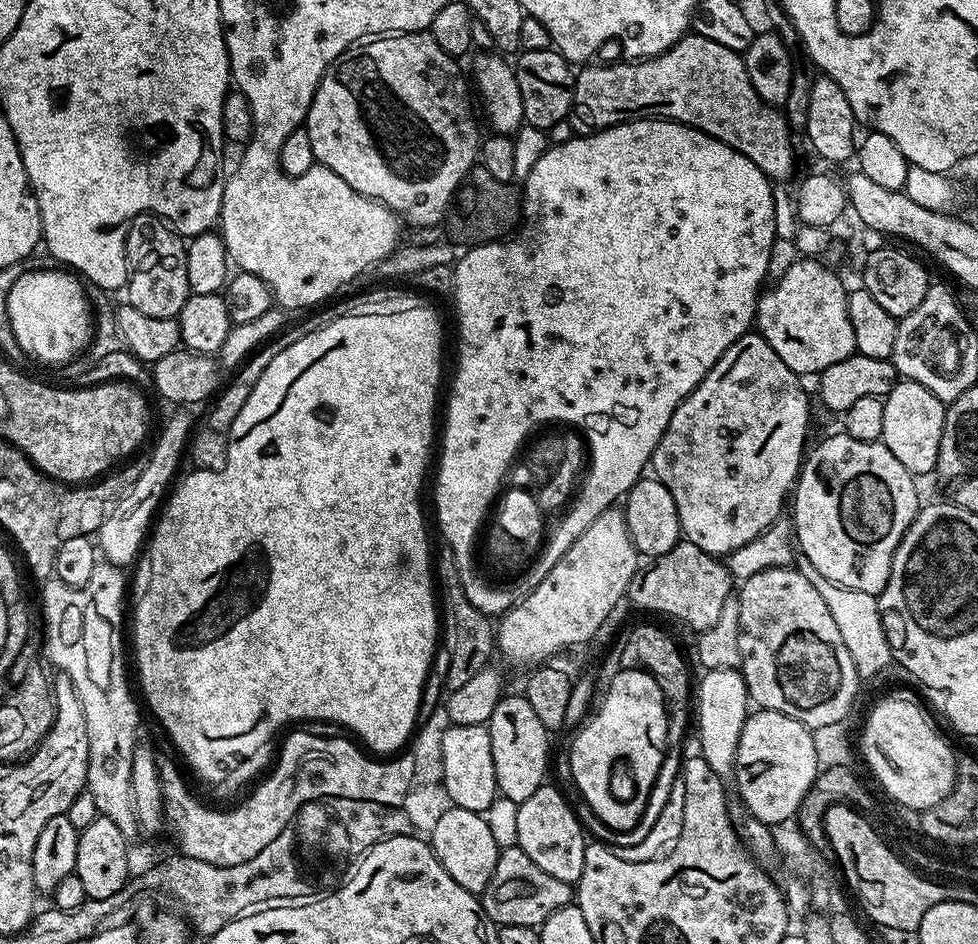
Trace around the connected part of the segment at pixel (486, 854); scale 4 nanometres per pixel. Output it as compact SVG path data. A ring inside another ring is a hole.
M455 806L446 810L446 814L443 814L430 833L430 843L438 862L444 867L446 874L450 874L454 882L458 882L458 886L477 894L483 893L494 874L494 866L502 850L494 842L490 826L486 826L481 813Z

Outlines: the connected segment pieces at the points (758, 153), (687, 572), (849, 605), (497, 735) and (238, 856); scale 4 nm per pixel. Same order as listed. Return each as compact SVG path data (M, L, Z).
M686 34L678 43L670 46L670 50L650 56L647 60L614 64L592 62L581 68L584 69L575 73L576 89L570 113L575 135L588 136L591 132L613 128L627 120L677 120L746 154L746 158L750 158L750 162L754 162L754 166L758 166L758 170L762 170L762 174L773 182L786 179L792 172L793 129L789 127L785 113L779 107L758 98L758 90L754 90L750 74L746 74L743 55L739 52L726 50L726 46L710 42L710 38Z
M681 539L666 554L655 557L641 567L630 582L626 593L627 603L641 608L644 612L661 612L664 616L673 616L695 630L714 626L718 617L729 607L728 595L733 595L734 579L728 571L727 563L717 557L698 550L688 540Z
M806 562L799 563L797 568L800 574L805 574L806 578L813 583L815 590L829 607L830 614L837 623L838 632L842 635L842 642L845 643L851 658L854 659L858 677L867 680L878 675L888 664L891 665L892 651L886 640L885 630L882 628L877 597L866 594L865 591L850 591L849 588L838 587Z
M522 694L501 696L486 727L494 754L494 774L499 795L510 798L515 804L521 804L545 783L550 733L534 715L530 702Z
M312 732L290 733L280 748L272 773L237 808L207 808L188 789L179 766L170 757L161 755L156 765L164 795L164 819L170 828L172 824L172 832L180 843L179 851L214 866L242 866L242 862L250 862L254 854L266 850L296 817L297 810L311 800L337 796L401 807L410 790L414 758L410 754L377 758L348 740L340 736L315 736Z

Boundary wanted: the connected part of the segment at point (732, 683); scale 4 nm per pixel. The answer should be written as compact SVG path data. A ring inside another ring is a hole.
M713 668L703 673L704 677L698 680L698 687L694 692L694 716L700 719L700 748L699 755L710 762L710 770L722 778L728 778L736 771L736 755L738 754L738 738L742 734L742 726L750 715L750 701L748 687L744 675L735 668Z

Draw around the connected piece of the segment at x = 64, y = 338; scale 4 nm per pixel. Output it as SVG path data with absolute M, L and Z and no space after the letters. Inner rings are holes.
M62 268L20 275L7 295L7 314L15 340L27 357L48 364L72 359L89 345L94 333L94 314L87 289L75 273Z

